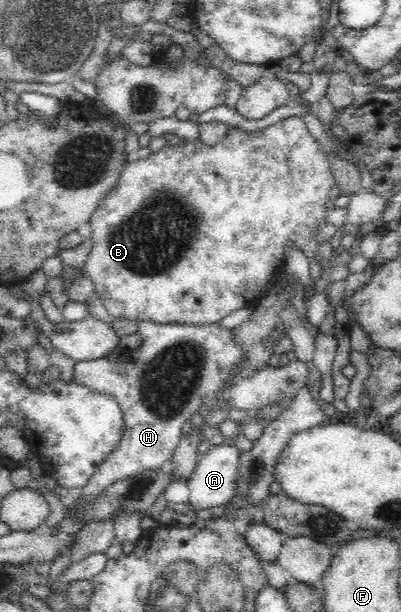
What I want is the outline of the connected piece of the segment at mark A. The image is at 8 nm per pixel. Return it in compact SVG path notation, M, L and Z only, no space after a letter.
M229 440L222 446L212 446L206 454L198 458L197 466L187 480L189 487L188 500L191 505L191 511L200 512L200 510L210 510L210 508L222 508L236 493L235 485L237 482L237 465L240 450L229 443Z

